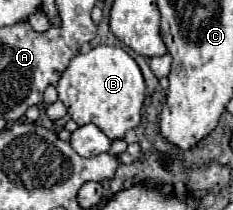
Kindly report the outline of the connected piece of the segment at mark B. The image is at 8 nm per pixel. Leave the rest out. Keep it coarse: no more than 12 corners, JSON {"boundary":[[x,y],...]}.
{"boundary":[[118,46],[70,62],[56,90],[78,126],[138,126],[146,84]]}

